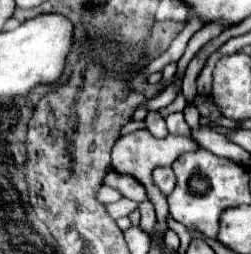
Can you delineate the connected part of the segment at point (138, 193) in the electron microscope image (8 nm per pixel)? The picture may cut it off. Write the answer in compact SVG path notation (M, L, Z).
M109 171L109 175L105 177L105 185L117 189L123 193L123 197L135 201L135 203L141 203L141 199L147 199L145 195L145 189L141 187L141 183L137 183L133 179L133 175L125 175L125 173L117 173L117 171Z

